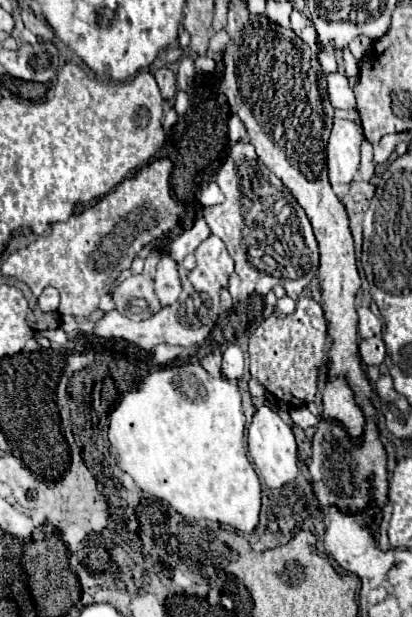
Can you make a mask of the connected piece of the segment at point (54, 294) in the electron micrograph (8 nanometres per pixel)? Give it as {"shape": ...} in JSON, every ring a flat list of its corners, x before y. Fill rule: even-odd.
{"shape":[[45,288,39,296,39,308,43,312,55,312,59,308,59,292,55,288]]}

